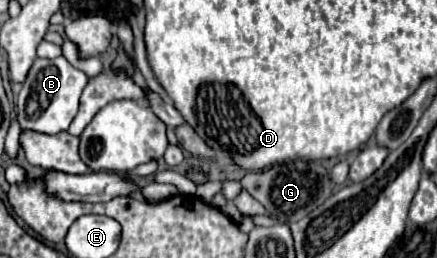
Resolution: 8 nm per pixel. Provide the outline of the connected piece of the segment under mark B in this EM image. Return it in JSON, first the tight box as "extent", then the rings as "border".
{"extent":[16,57,88,135],"border":[[[66,57],[36,59],[18,93],[16,113],[22,129],[38,131],[44,135],[56,135],[60,131],[66,131],[70,119],[74,119],[74,115],[78,113],[78,99],[82,95],[82,87],[86,85],[86,79],[88,75],[72,67],[66,61]]]}

